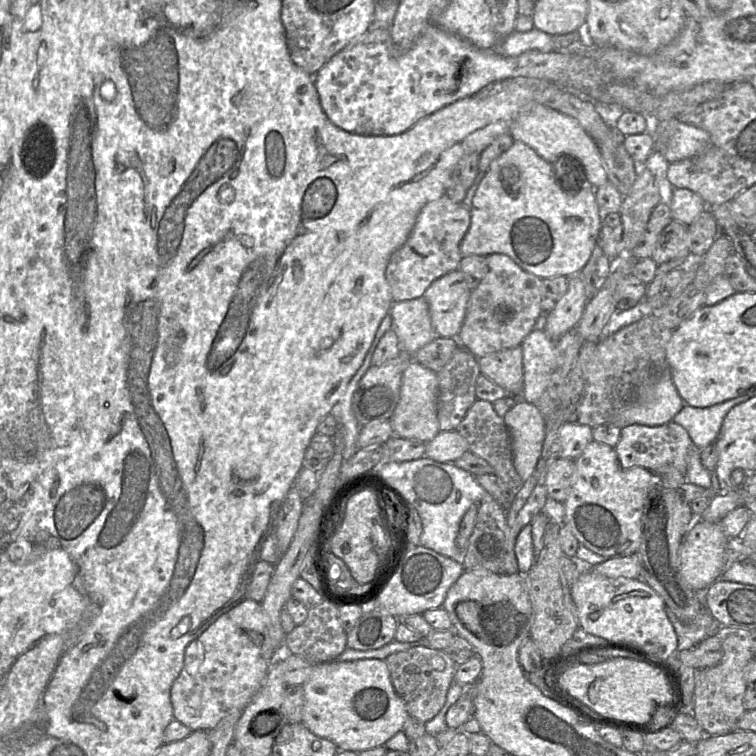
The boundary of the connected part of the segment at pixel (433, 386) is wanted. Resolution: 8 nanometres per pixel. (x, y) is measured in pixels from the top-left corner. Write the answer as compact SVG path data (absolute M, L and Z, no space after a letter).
M412 360L402 375L400 396L389 422L393 435L421 440L425 443L431 441L439 429L437 418L438 378L436 372Z

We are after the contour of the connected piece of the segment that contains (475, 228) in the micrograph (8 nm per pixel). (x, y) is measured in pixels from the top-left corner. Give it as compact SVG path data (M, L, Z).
M516 140L507 151L491 162L470 206L470 226L460 244L463 257L489 256L493 253L505 254L523 270L542 279L555 276L571 277L584 268L598 244L603 214L597 203L595 188L583 173L580 171L580 176L576 181L567 180L565 170L572 171L572 162L565 154L557 159L557 165L554 166L538 155L533 148Z

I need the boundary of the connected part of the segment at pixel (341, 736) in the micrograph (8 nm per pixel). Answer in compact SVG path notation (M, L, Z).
M358 659L331 661L312 665L309 677L302 685L304 705L301 723L314 735L333 742L338 750L362 752L384 744L403 729L409 713L396 693L385 660Z

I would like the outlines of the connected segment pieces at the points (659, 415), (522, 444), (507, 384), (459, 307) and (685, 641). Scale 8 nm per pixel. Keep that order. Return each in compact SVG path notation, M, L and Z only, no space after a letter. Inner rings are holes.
M667 366L655 384L642 383L636 391L636 397L616 411L607 424L621 429L634 424L660 426L672 421L684 405Z
M518 399L503 420L511 438L513 465L525 482L535 471L542 454L545 419L533 403Z
M521 345L493 352L478 359L480 373L507 391L521 398L524 388L523 352Z
M459 269L434 280L423 297L430 311L433 329L440 337L454 337L463 324L471 289Z
M667 606L665 612L676 633L678 651L688 650L705 639L716 635L722 626L710 613L703 612L702 606L701 612L689 624L682 623Z

